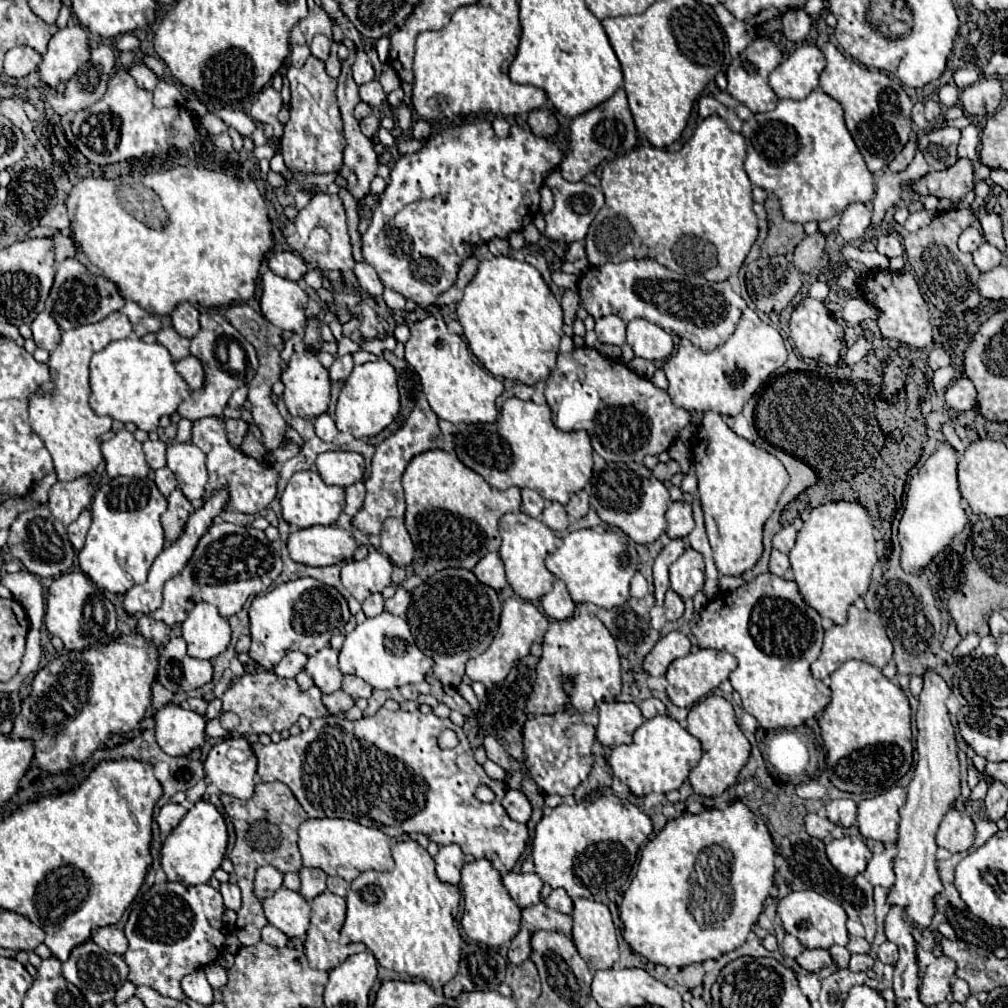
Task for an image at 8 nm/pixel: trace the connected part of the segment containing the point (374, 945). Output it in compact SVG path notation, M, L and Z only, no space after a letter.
M404 838L396 842L392 846L392 856L396 862L392 872L366 870L352 882L350 892L346 894L348 912L346 912L346 922L340 930L340 944L362 942L376 956L378 964L384 966L386 970L420 978L428 982L432 988L442 988L446 982L450 982L456 976L460 962L460 946L462 946L460 922L458 922L458 912L462 902L460 888L456 884L442 882L436 876L434 858L416 840Z

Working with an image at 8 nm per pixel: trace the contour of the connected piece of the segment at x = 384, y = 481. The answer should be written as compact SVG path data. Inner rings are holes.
M422 396L414 410L410 412L410 416L406 418L404 426L392 434L390 438L386 438L384 442L380 442L376 446L376 454L372 458L372 474L370 478L366 480L366 502L364 502L364 508L352 518L352 524L362 530L364 534L380 534L380 528L382 528L382 522L388 518L388 516L396 516L396 518L404 518L404 508L406 508L406 502L404 502L404 490L402 490L402 474L406 470L406 466L410 464L410 460L422 452L428 452L428 450L436 450L436 448L442 448L442 440L444 436L440 434L440 428L438 428L438 418L436 414L432 412L432 408L428 406L426 398Z

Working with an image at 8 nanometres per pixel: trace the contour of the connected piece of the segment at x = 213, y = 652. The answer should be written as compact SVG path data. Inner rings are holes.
M200 602L186 616L182 624L182 636L188 644L188 654L192 658L212 660L228 648L230 624L218 614L214 604Z

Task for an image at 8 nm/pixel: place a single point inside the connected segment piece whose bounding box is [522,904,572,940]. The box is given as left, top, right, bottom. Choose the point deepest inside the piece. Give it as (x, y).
(543, 917)

